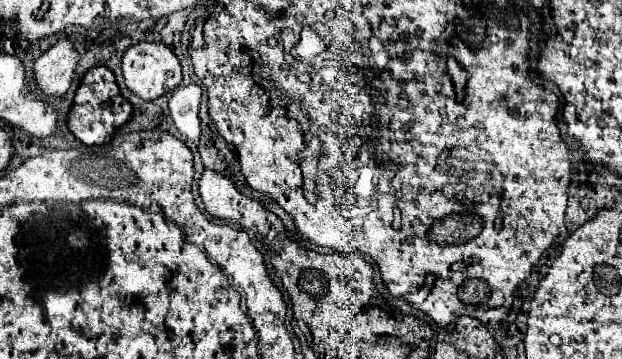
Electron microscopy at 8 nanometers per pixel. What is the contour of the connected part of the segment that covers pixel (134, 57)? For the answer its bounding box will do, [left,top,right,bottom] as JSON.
[122,43,182,101]

